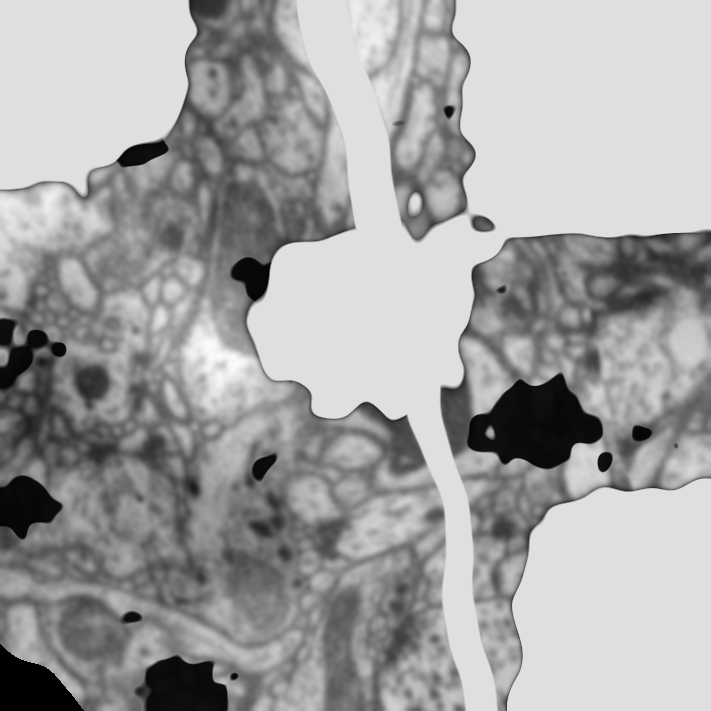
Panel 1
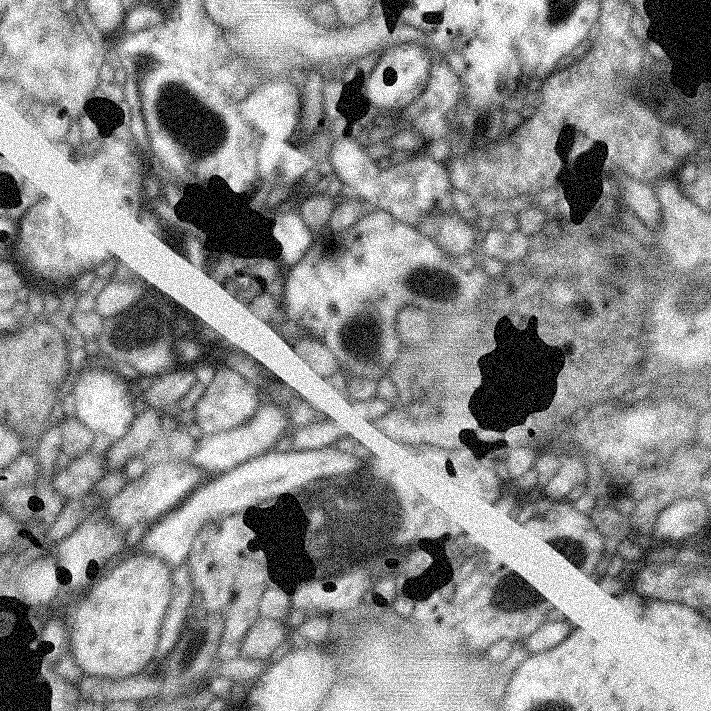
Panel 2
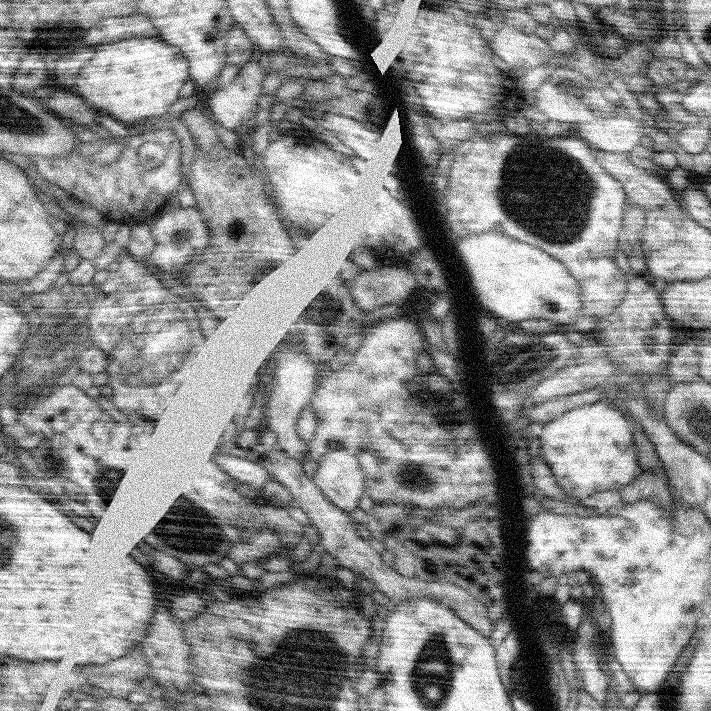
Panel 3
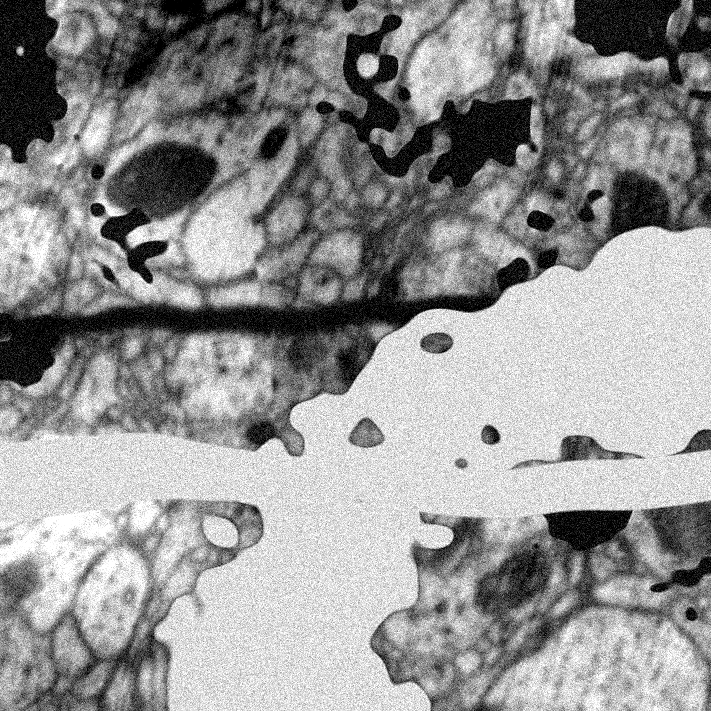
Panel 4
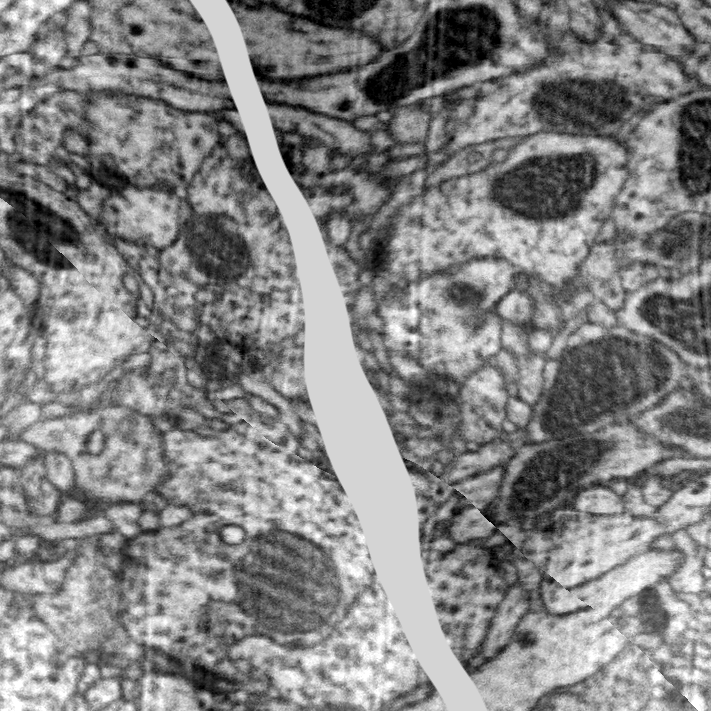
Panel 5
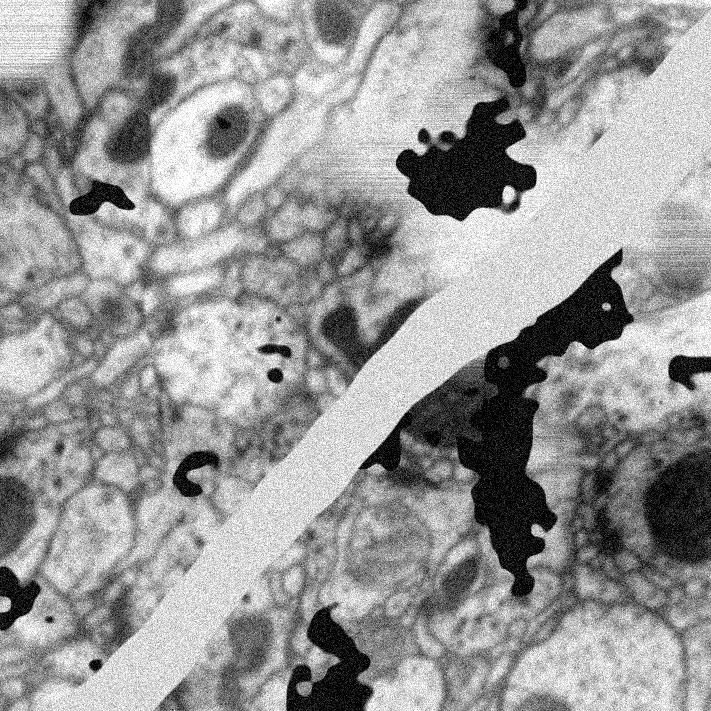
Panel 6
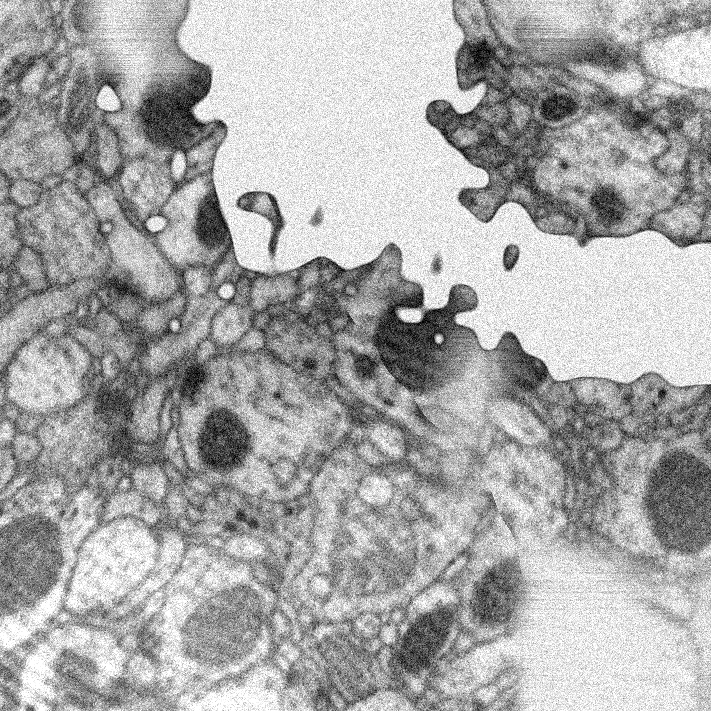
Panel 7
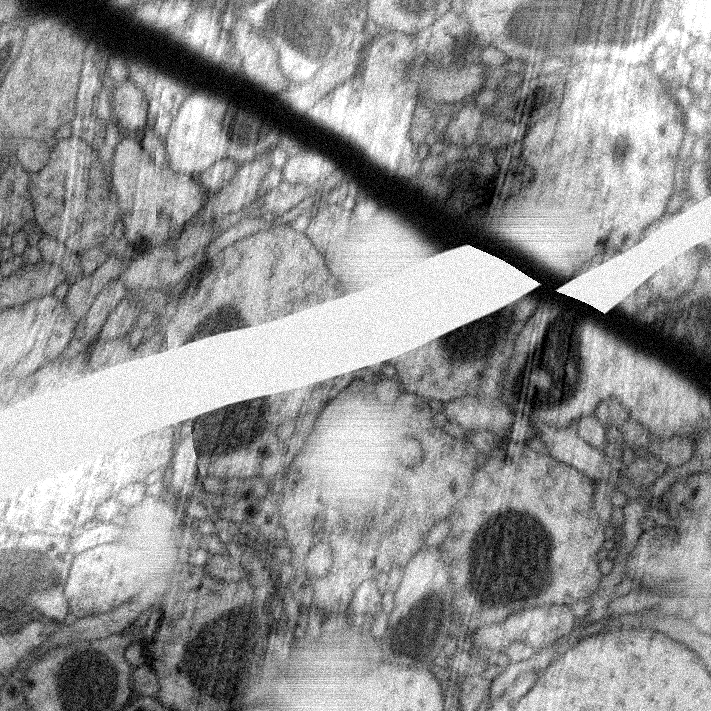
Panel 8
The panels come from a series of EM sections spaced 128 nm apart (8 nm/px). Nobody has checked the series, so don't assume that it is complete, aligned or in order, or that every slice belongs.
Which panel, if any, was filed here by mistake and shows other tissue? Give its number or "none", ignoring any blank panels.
5

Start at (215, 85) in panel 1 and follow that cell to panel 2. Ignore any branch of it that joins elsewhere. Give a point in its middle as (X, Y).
(268, 636)

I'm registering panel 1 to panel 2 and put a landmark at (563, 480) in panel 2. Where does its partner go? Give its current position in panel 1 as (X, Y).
(145, 434)

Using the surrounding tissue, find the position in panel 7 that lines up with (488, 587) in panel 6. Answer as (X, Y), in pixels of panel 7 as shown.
(471, 630)

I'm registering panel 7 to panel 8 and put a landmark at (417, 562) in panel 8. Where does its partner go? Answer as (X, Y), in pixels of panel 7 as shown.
(410, 606)

